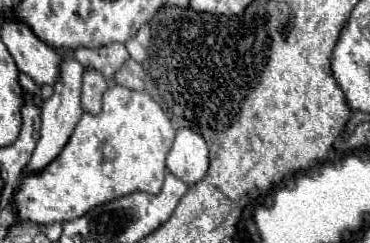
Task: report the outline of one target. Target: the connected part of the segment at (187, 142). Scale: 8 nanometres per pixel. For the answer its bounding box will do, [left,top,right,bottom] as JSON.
[167,129,209,187]

